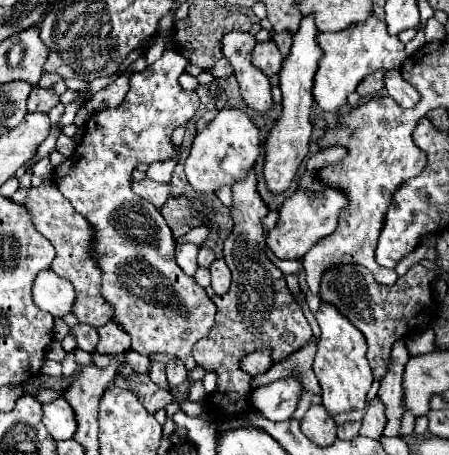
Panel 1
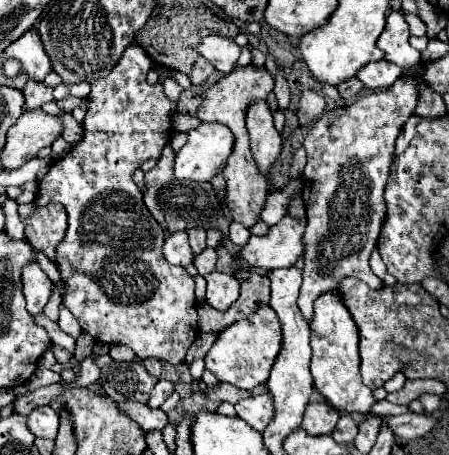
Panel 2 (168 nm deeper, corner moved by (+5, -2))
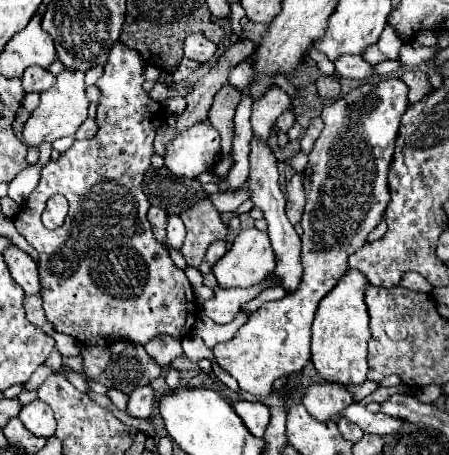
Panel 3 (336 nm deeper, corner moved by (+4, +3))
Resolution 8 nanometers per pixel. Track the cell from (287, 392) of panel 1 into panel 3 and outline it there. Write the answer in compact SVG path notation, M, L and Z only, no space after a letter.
M236 402L234 410L254 436L264 436L264 430L270 422L270 414L262 402Z

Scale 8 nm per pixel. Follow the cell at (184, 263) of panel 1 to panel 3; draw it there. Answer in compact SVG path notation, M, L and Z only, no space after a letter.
M168 216L168 226L166 226L166 248L172 248L172 250L180 250L182 248L182 242L184 242L184 236L186 236L186 230L184 230L184 224L178 216Z

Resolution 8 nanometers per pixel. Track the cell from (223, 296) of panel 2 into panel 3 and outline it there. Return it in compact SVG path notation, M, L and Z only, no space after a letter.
M260 282L250 288L222 288L214 286L214 296L202 302L202 312L212 318L216 324L226 324L232 322L240 310L240 306L248 300L252 300L256 294L260 294L264 288L272 286L270 282Z

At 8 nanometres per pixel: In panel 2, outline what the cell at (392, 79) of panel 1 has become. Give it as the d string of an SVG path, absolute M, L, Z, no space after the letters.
M373 61L359 69L357 79L367 89L389 89L401 77L401 69L389 61Z

